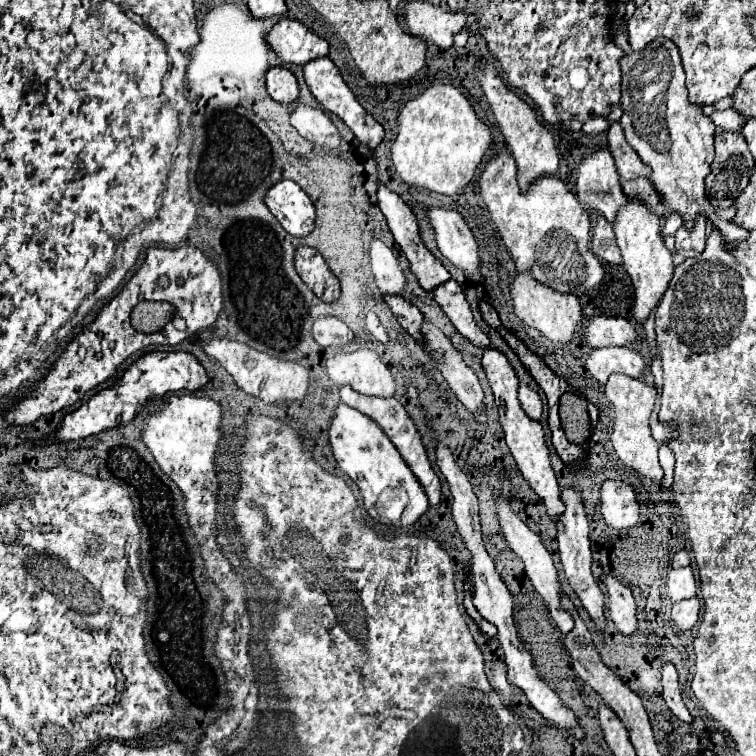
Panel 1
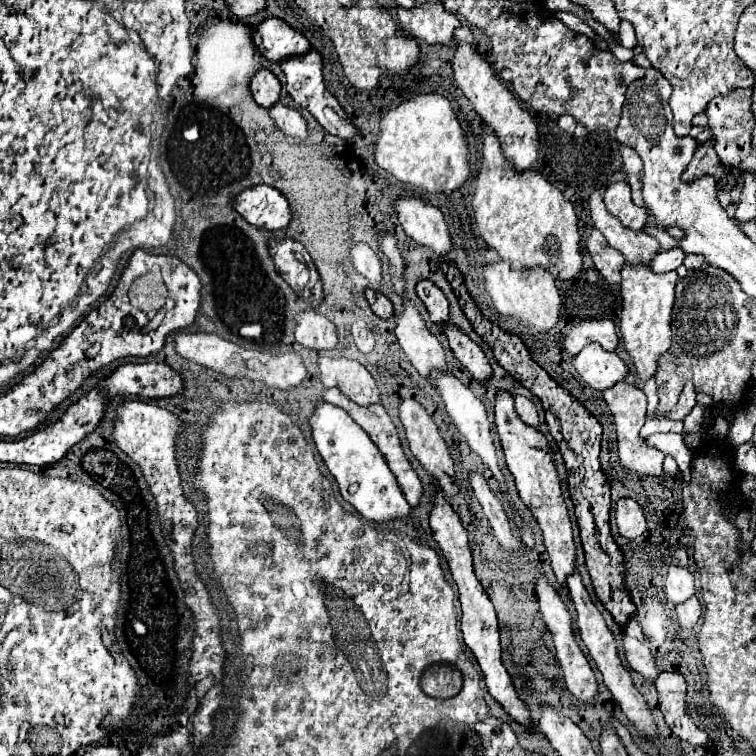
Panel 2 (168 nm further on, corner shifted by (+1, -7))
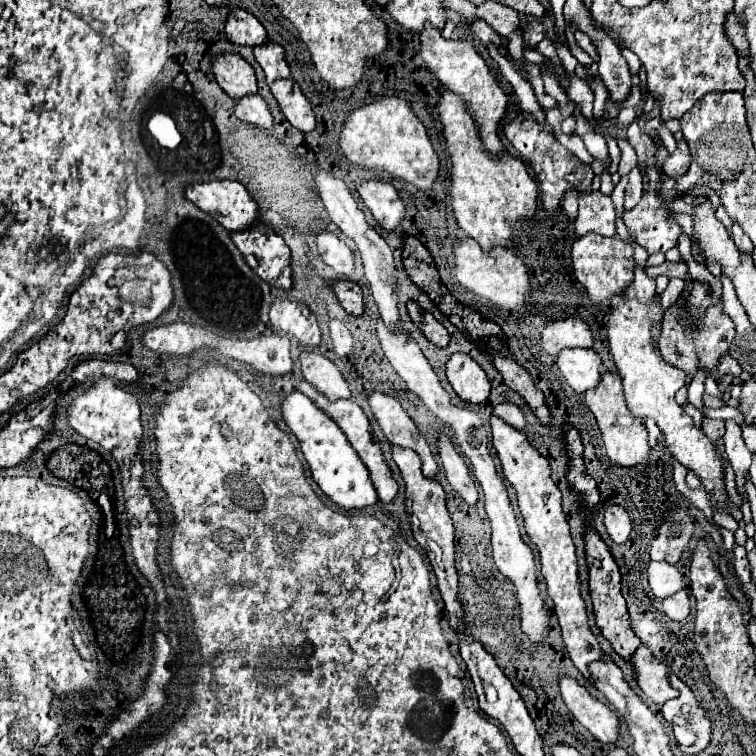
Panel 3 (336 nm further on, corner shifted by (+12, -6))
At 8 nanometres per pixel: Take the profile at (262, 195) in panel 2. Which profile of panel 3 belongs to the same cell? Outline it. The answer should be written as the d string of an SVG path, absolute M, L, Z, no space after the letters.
M232 180L194 182L184 188L184 198L210 214L226 230L244 230L258 220L258 206L242 184Z

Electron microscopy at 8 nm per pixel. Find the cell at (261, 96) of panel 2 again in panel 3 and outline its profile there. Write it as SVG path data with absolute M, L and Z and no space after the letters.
M218 54L212 58L212 72L218 86L232 98L256 94L256 76L252 66L238 54Z

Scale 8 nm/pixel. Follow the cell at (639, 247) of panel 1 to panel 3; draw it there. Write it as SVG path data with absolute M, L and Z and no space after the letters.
M620 296L618 306L614 306L610 314L608 342L610 342L610 352L614 356L616 368L622 376L626 404L634 416L656 420L658 428L664 434L668 454L676 462L680 462L688 472L694 472L700 478L702 486L710 496L712 510L726 512L740 522L740 508L734 506L730 496L726 494L722 466L720 466L720 458L714 452L714 444L710 442L710 438L704 436L700 428L694 426L692 418L674 400L674 394L684 386L686 374L676 366L660 360L660 356L652 350L652 328L658 320L662 320L662 308L654 300L650 304L642 304L636 300L628 300L626 296Z

